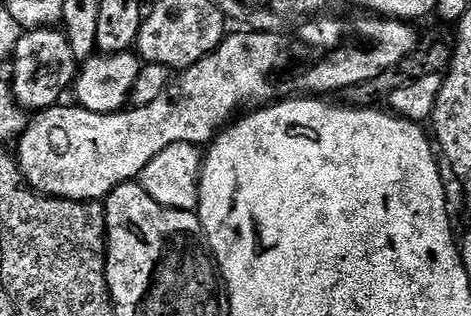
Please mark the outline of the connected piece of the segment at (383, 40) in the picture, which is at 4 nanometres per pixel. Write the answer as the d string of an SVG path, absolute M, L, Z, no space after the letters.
M319 17L314 21L304 22L307 24L300 29L299 35L279 35L278 30L254 29L242 29L236 35L228 34L216 51L197 61L197 65L182 68L165 89L165 93L161 93L157 101L149 101L149 105L144 107L131 107L108 115L86 111L78 105L56 105L38 112L17 140L19 168L27 178L27 185L41 195L54 195L56 199L106 200L117 184L138 180L145 165L149 165L149 161L153 161L153 157L157 157L161 149L169 149L169 145L174 143L210 144L240 112L256 105L270 105L284 97L295 97L300 93L346 92L365 81L373 81L373 77L385 73L385 69L405 61L405 57L409 57L409 53L413 53L413 49L421 42L421 34L415 28L418 26L406 19L331 18L335 17Z

